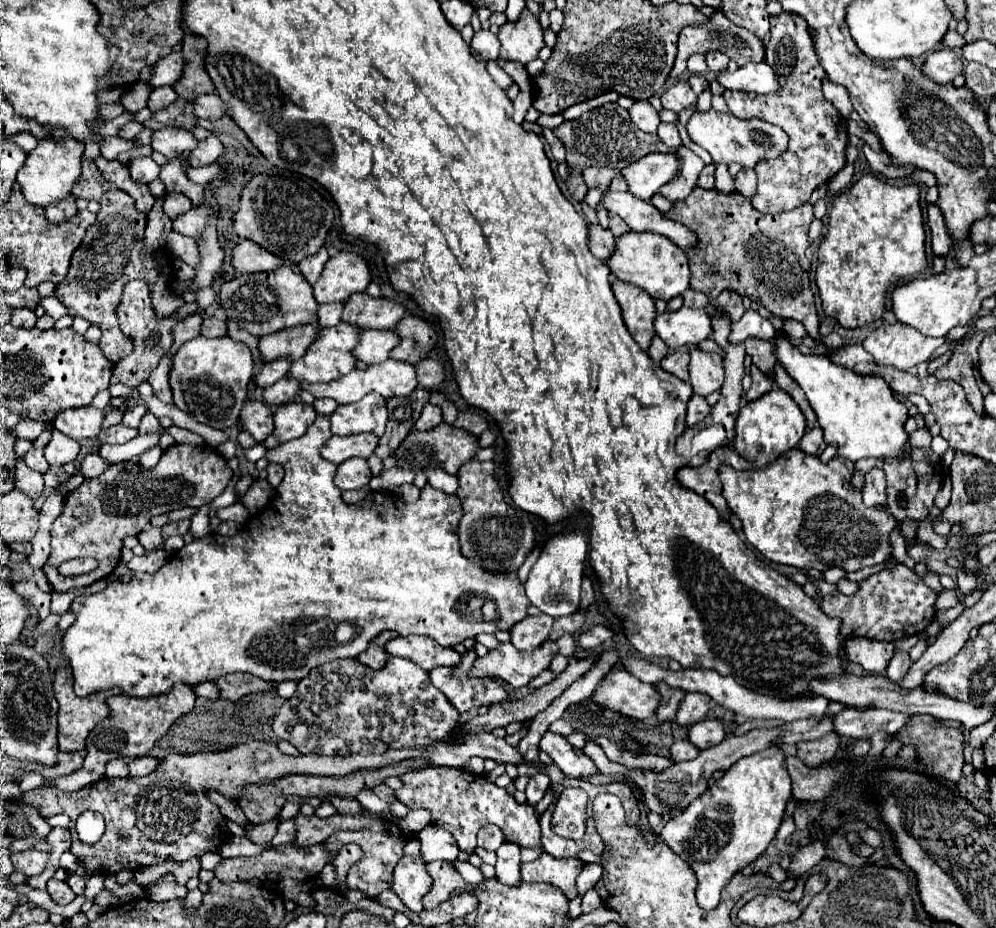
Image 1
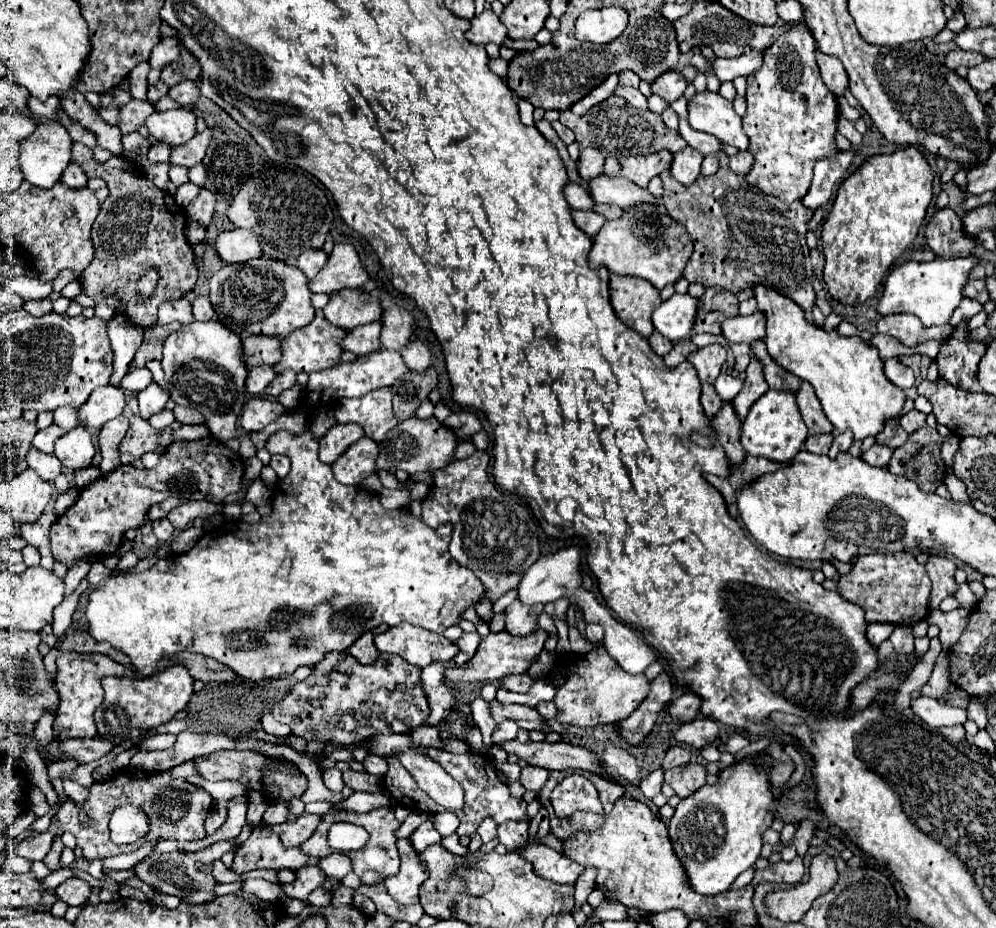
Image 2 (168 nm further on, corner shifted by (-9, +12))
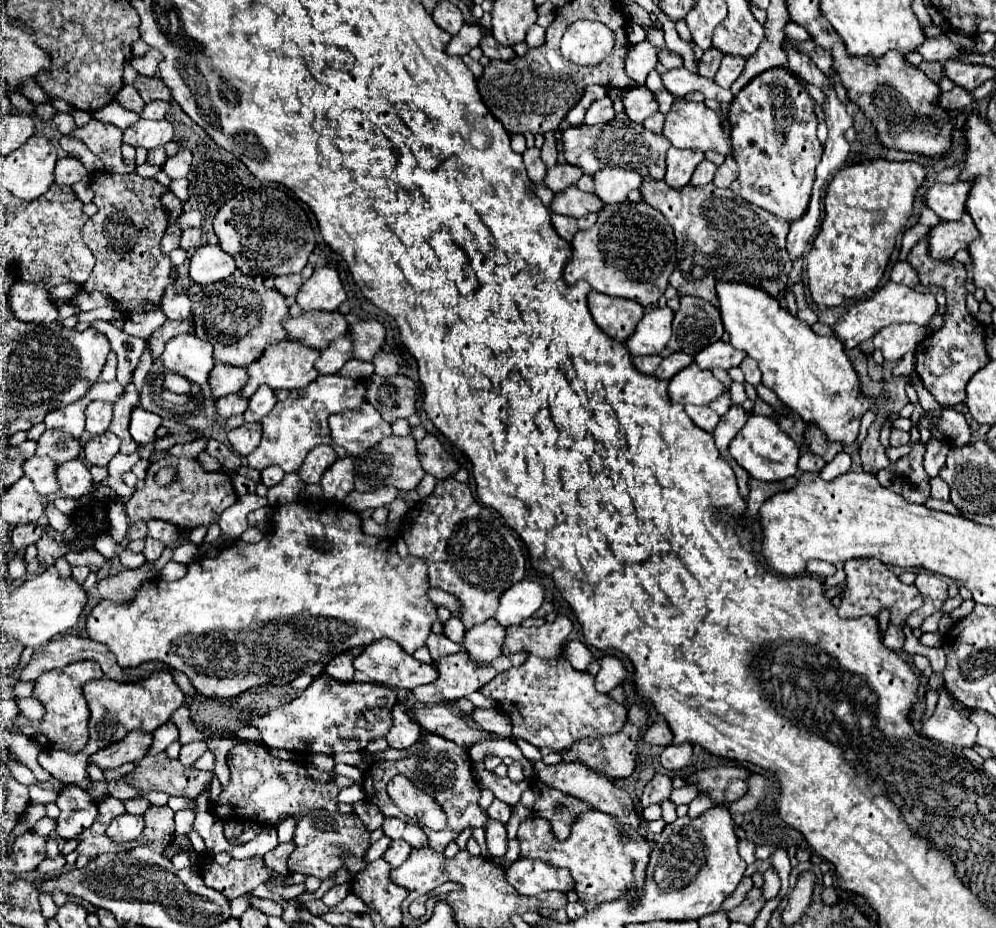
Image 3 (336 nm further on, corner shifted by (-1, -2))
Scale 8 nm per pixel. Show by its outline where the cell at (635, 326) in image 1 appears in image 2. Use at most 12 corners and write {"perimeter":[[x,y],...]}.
{"perimeter":[[609,276],[611,306],[625,326],[649,338],[661,304],[653,284]]}

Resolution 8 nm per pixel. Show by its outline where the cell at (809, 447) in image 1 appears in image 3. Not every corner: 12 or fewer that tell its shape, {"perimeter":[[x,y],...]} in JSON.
{"perimeter":[[803,452],[797,466],[801,472],[819,472],[821,456]]}

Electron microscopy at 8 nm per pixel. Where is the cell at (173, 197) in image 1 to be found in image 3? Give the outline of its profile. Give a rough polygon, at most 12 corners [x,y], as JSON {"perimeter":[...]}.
{"perimeter":[[187,180],[171,182],[171,190],[183,204],[187,204]]}

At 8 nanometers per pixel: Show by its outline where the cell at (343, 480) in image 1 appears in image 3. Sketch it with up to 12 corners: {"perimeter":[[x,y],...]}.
{"perimeter":[[353,456],[323,474],[325,498],[343,502],[355,488]]}

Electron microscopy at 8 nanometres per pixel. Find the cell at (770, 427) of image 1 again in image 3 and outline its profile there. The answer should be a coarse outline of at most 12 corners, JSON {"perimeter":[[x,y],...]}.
{"perimeter":[[749,416],[729,446],[753,478],[795,476],[799,446],[769,416]]}

